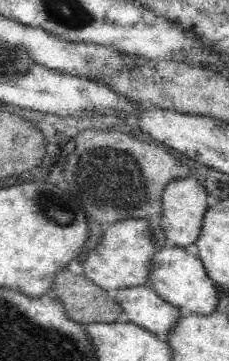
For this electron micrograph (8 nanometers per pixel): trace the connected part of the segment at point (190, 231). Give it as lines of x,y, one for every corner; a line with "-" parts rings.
193,177
176,178
175,181
168,182
161,198
162,217
159,219
167,234
168,245
185,248
196,243
204,214
209,209
208,197
207,189

